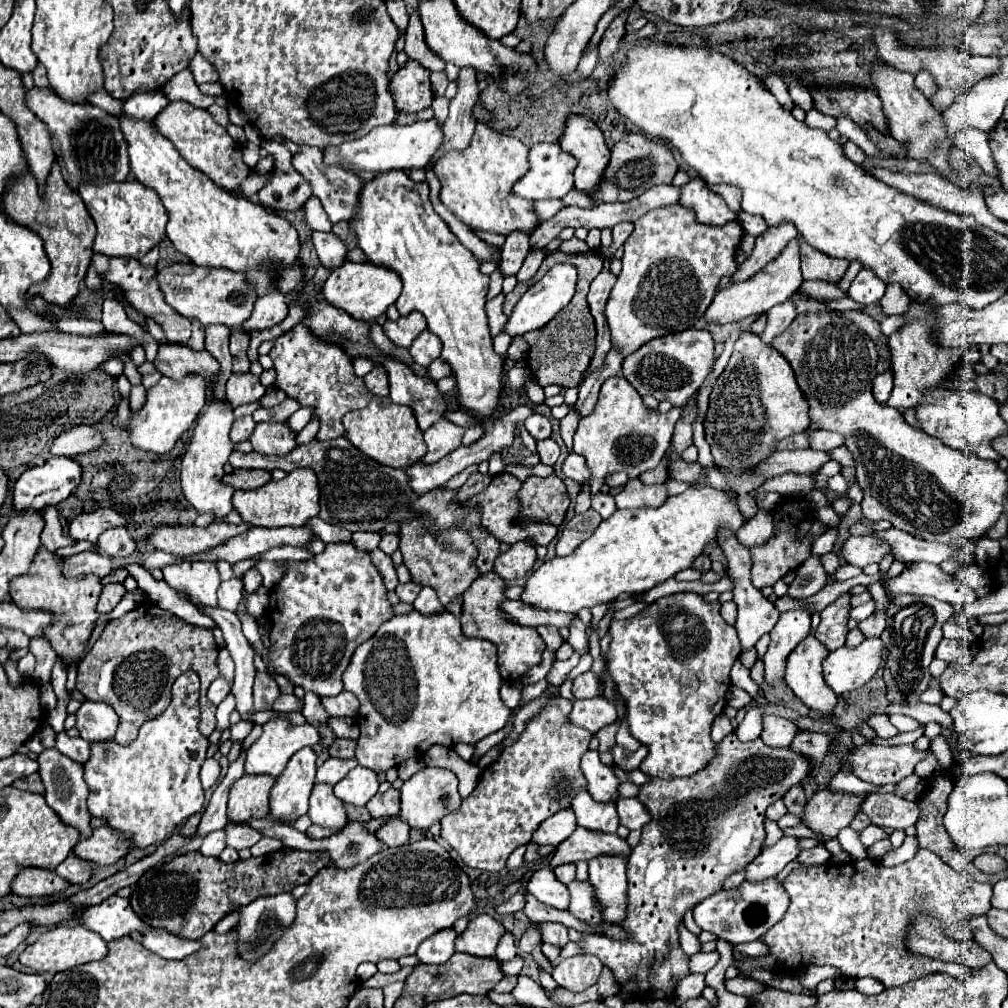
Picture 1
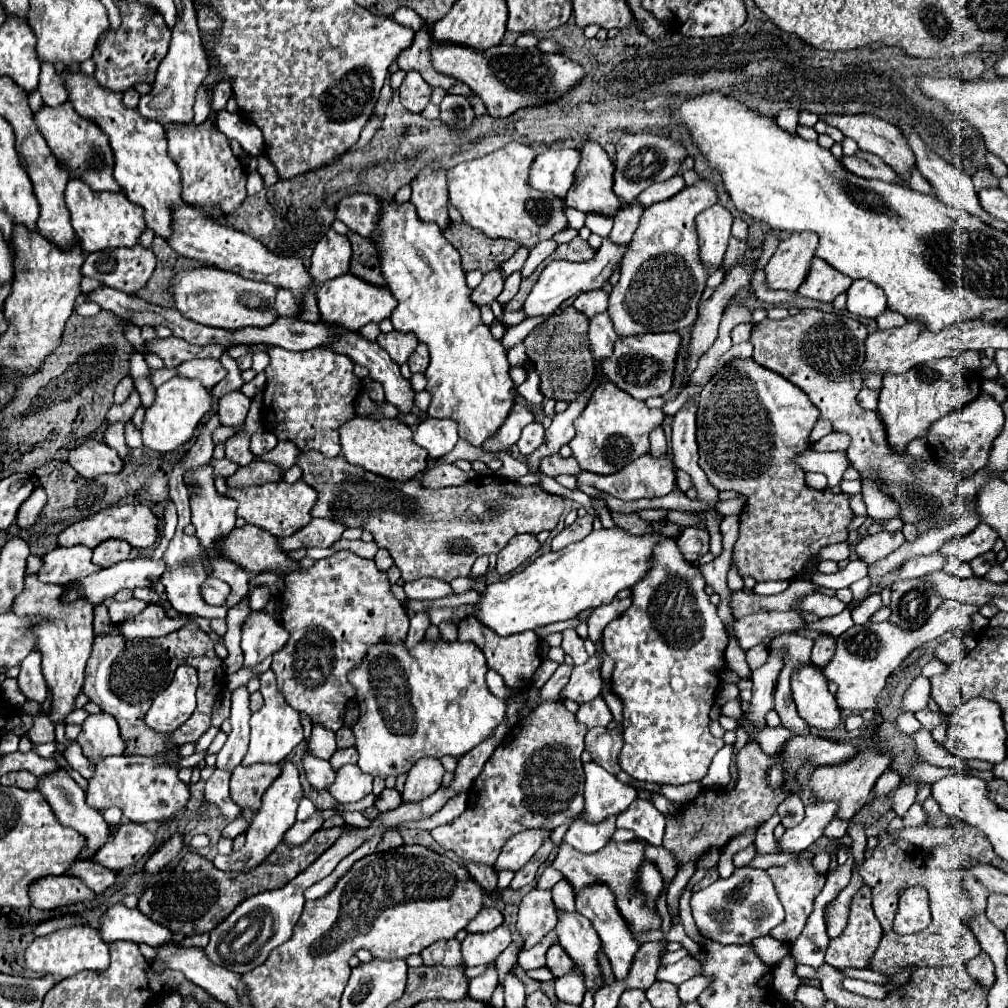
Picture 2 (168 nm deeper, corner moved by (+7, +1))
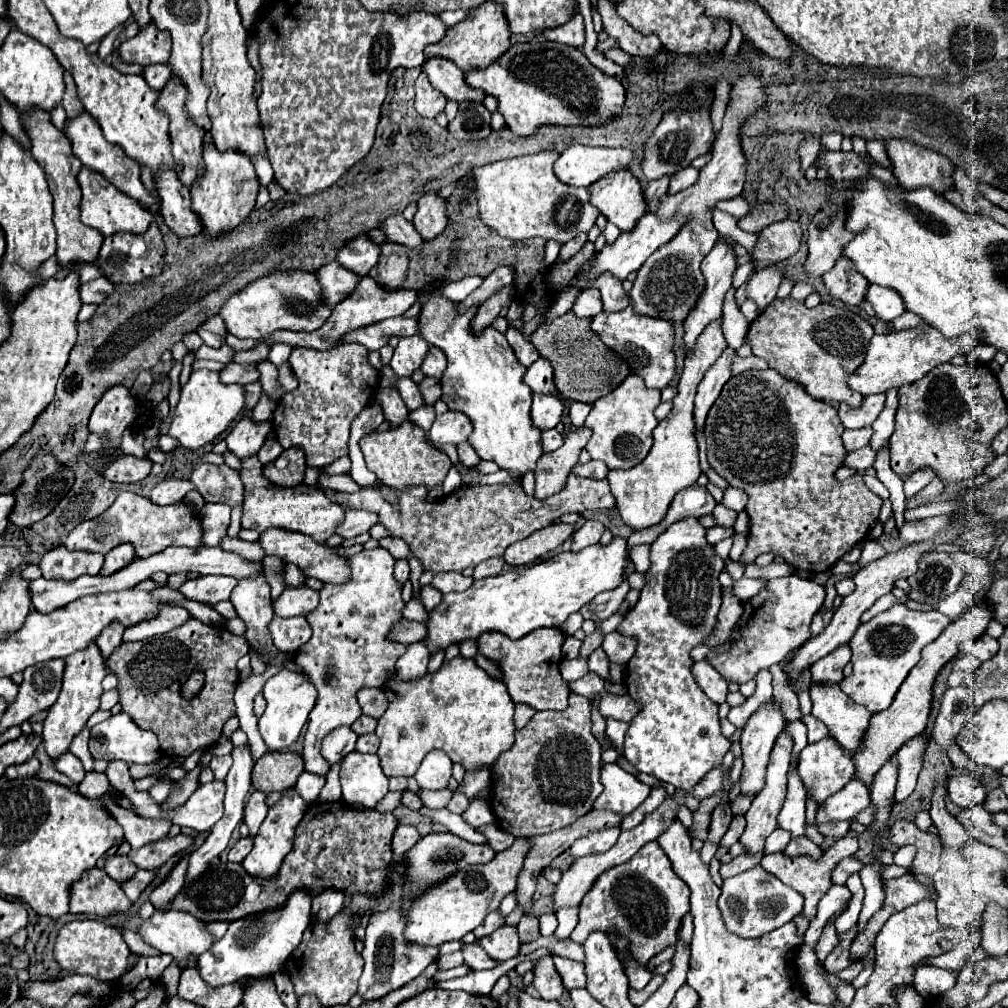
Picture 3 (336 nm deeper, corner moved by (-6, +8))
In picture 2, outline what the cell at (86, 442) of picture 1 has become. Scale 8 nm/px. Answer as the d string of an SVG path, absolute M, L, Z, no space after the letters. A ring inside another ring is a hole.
M88 439L80 447L68 451L68 463L82 477L98 477L104 473L120 473L122 465L124 465L114 449L110 449L106 443L94 441L94 439Z

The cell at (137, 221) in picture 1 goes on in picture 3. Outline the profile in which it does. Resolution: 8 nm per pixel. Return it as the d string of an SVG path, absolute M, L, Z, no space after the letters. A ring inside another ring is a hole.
M81 168L79 176L79 186L83 190L83 200L81 200L81 220L85 226L91 226L95 230L99 230L103 236L113 236L117 232L131 232L131 234L145 234L149 224L153 222L153 214L151 210L143 208L135 198L123 194L121 190L117 190L111 182L105 180L103 174L91 170L91 168ZM91 180L97 180L101 184L99 192L91 192L89 184Z

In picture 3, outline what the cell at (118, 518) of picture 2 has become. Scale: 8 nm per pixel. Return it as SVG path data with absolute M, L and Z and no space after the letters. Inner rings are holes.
M123 492L101 516L93 520L85 520L75 526L65 546L69 550L89 550L107 554L113 546L123 542L131 542L137 548L137 556L151 556L167 546L199 546L201 544L201 518L195 512L189 512L181 502L159 506L149 498L137 496L133 492Z

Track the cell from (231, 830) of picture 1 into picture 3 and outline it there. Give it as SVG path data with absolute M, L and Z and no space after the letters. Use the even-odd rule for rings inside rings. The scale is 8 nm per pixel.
M245 836L241 838L231 850L229 850L229 860L231 862L241 862L253 848L253 836Z

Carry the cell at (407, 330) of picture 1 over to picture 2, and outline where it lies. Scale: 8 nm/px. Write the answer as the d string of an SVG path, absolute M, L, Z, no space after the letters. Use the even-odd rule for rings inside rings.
M392 331L388 335L380 333L376 341L378 345L382 345L382 349L386 349L390 359L398 365L404 365L418 345L418 339L412 333L398 333L398 331Z

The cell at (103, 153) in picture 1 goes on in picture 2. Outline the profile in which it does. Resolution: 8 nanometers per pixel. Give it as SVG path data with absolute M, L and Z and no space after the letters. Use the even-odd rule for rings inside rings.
M70 101L58 107L42 107L42 111L38 111L34 117L52 155L68 169L72 179L80 179L88 183L94 191L114 191L114 193L120 191L120 185L112 177L112 167L114 167L112 149L96 123L80 117L72 109Z

